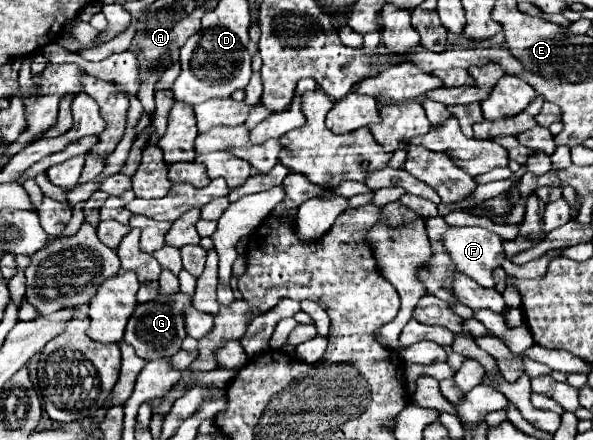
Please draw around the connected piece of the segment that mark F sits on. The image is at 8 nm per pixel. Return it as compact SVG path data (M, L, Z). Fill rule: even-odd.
M447 227L443 233L443 247L457 269L483 287L495 287L491 271L501 265L503 243L501 237L483 227Z

